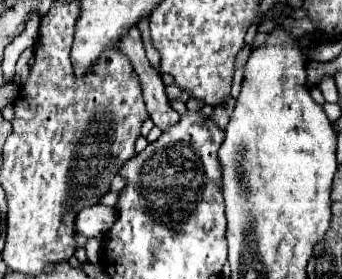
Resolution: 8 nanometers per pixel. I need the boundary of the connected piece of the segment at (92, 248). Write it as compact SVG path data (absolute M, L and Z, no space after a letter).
M88 239L86 243L86 257L90 263L98 263L102 257L102 239Z

